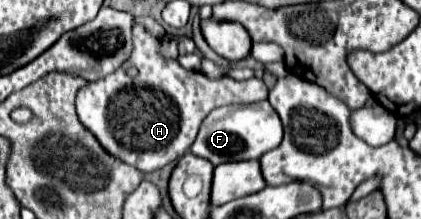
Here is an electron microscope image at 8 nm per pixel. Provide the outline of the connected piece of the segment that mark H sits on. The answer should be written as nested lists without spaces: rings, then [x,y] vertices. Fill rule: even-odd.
[[[133,26],[133,52],[131,52],[129,60],[115,72],[107,74],[105,78],[87,82],[87,86],[83,86],[75,98],[75,108],[77,108],[77,116],[79,116],[81,124],[99,140],[99,144],[103,148],[107,148],[107,152],[111,156],[137,168],[143,174],[161,170],[169,162],[179,160],[191,148],[191,144],[197,136],[199,124],[213,108],[227,106],[227,104],[261,102],[261,100],[267,100],[267,94],[269,94],[269,88],[259,78],[249,78],[249,80],[237,82],[229,76],[223,76],[223,78],[211,80],[201,72],[185,70],[177,60],[163,60],[159,54],[159,44],[161,44],[159,38],[151,36],[143,26]],[[129,66],[137,66],[139,74],[135,78],[129,78],[125,74],[125,70]]]

